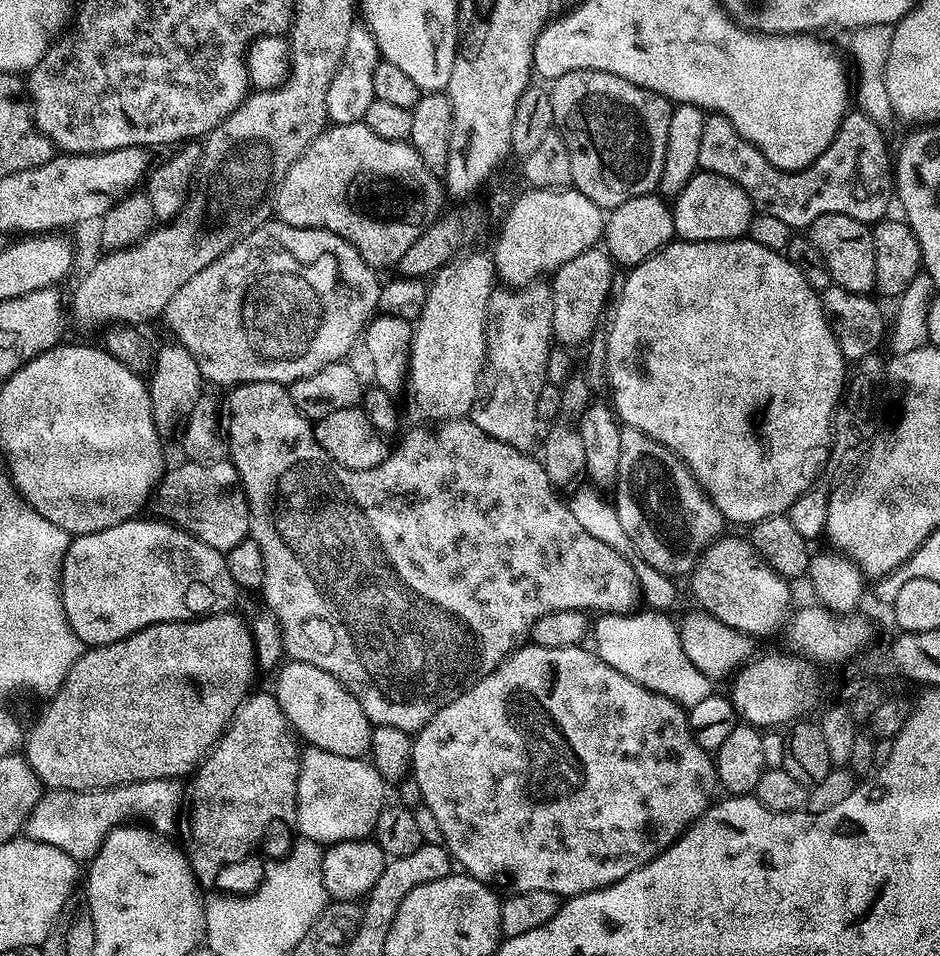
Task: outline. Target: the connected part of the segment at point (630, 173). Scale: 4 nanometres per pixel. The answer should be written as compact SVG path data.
M581 68L562 74L556 80L551 81L548 97L550 98L550 106L552 107L553 125L558 129L560 137L564 140L566 150L570 154L571 187L578 189L582 194L586 194L586 198L590 198L590 202L594 202L599 208L605 210L622 206L622 202L630 202L630 198L653 195L659 189L660 179L662 178L662 162L666 162L666 134L670 134L670 114L673 110L673 105L666 97L646 90L626 78L618 78L612 72L582 70Z

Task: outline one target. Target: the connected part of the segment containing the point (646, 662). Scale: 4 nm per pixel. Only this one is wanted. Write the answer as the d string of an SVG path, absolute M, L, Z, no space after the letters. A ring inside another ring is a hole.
M643 611L601 613L592 626L597 656L636 684L670 697L681 707L689 708L702 702L702 699L711 695L712 682L690 662L681 644L679 627L663 611Z

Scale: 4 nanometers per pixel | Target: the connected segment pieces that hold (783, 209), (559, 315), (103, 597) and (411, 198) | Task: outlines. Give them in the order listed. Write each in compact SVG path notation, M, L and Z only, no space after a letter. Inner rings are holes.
M852 110L840 123L840 129L832 139L831 146L809 168L801 168L799 172L784 172L781 168L775 168L756 147L746 138L742 138L742 134L734 130L734 126L725 116L708 114L705 115L702 126L698 162L703 171L730 178L730 182L742 186L756 212L774 214L774 218L786 222L786 226L793 230L807 229L818 218L822 218L822 214L846 214L872 226L876 221L885 219L889 215L888 207L894 204L894 160L890 152L888 156L888 144L884 139L886 133L866 113Z
M597 246L586 249L578 254L578 258L570 258L570 262L556 269L550 280L554 298L552 334L561 345L583 345L598 328L604 303L608 300L608 291L612 288L612 268L614 269L612 257L603 247Z
M133 518L118 526L110 526L110 530L75 537L69 543L60 575L60 597L66 618L81 645L113 644L152 624L193 619L199 608L211 606L212 580L218 579L225 571L225 557L201 540L193 540L180 528L154 518L144 519Z
M363 122L332 124L290 166L280 187L276 189L275 215L282 223L294 227L324 228L336 232L355 246L358 254L372 270L396 266L406 250L441 216L445 207L446 188L418 158L411 143L378 138Z

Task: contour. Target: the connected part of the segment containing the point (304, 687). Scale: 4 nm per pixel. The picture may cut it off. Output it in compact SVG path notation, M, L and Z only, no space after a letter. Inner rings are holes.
M289 659L287 663L281 666L280 673L276 676L274 695L278 706L286 714L286 718L293 729L303 739L305 736L308 739L307 743L313 748L321 748L322 751L329 752L335 756L367 757L372 747L372 730L374 725L368 719L368 715L362 710L358 698L354 698L354 694L345 688L342 681L334 678L329 672L322 670L318 666L294 659Z

